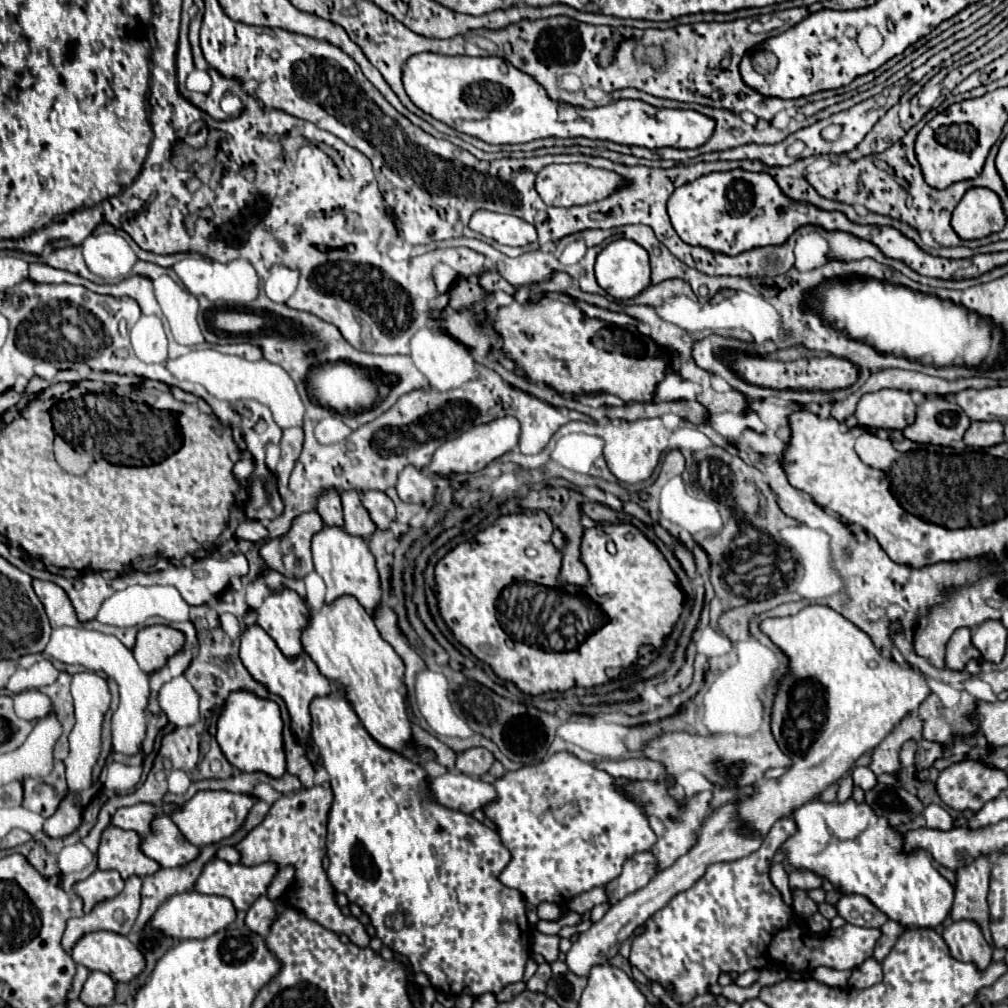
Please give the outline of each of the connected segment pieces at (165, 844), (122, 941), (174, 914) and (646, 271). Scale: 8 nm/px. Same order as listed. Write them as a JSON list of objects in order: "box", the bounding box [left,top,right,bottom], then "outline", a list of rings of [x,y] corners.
[{"box":[141,815,199,869],"outline":[[[165,815],[153,821],[153,833],[143,837],[141,849],[149,859],[157,861],[165,869],[183,867],[199,857],[199,849],[189,845],[189,841],[181,837],[177,825]]]},{"box":[71,931,145,983],"outline":[[[109,931],[87,933],[77,941],[71,957],[89,971],[107,973],[117,983],[129,983],[145,971],[145,955],[127,937]]]},{"box":[151,891,235,941],"outline":[[[187,891],[169,897],[153,915],[151,927],[161,931],[163,935],[181,941],[181,939],[205,939],[211,937],[213,933],[225,929],[229,923],[235,921],[235,909],[233,903],[227,897],[213,897],[213,895],[203,895],[197,891]]]},{"box":[595,239,651,299],"outline":[[[617,239],[611,241],[599,255],[597,255],[597,263],[595,263],[595,275],[597,275],[597,283],[615,299],[633,299],[637,297],[643,289],[647,289],[651,285],[651,265],[649,265],[649,255],[647,251],[637,245],[635,241],[629,239]]]}]

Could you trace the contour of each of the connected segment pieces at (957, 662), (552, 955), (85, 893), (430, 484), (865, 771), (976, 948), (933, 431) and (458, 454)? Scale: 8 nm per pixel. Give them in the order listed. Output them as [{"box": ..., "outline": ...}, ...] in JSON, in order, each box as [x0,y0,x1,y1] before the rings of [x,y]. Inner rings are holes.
[{"box":[945,629,979,671],"outline":[[[957,629],[953,637],[949,639],[947,653],[945,653],[945,667],[951,671],[965,671],[965,665],[971,659],[979,659],[977,649],[971,645],[971,631],[969,629]]]},{"box":[533,931,559,963],"outline":[[[537,931],[533,935],[533,951],[541,953],[547,963],[557,961],[557,957],[559,957],[559,937],[557,935],[543,935],[543,933]]]},{"box":[75,871,125,913],"outline":[[[95,871],[85,881],[75,885],[77,895],[85,903],[85,913],[89,913],[97,903],[117,897],[125,887],[125,881],[117,871]]]},{"box":[397,467,435,505],"outline":[[[405,467],[399,473],[397,493],[399,493],[401,501],[405,501],[405,503],[425,505],[435,495],[435,481],[425,471],[419,471],[415,467]]]},{"box":[851,767,877,791],"outline":[[[857,767],[851,777],[853,777],[853,785],[861,787],[863,791],[871,791],[877,785],[877,777],[869,767]]]},{"box":[943,921,991,971],"outline":[[[973,921],[951,923],[943,931],[943,939],[953,959],[961,963],[973,963],[979,971],[985,971],[991,965],[991,947]]]},{"box":[903,397,971,447],"outline":[[[927,397],[925,403],[917,405],[917,419],[913,425],[903,429],[903,435],[909,441],[915,443],[925,443],[925,445],[941,445],[941,447],[949,447],[953,441],[961,441],[965,431],[969,429],[971,419],[965,415],[965,411],[955,405],[953,401],[947,401],[943,397]]]},{"box":[427,417,519,477],"outline":[[[503,417],[493,421],[493,425],[477,425],[477,429],[465,431],[461,437],[449,439],[443,443],[431,463],[427,465],[427,471],[439,477],[449,477],[449,475],[459,475],[459,473],[475,473],[485,469],[493,459],[505,455],[507,451],[517,447],[517,437],[519,437],[519,421],[515,417]]]}]

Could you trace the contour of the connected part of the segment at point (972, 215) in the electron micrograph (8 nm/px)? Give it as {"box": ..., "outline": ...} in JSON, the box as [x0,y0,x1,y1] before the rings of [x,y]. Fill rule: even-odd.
{"box":[951,189,1005,239],"outline":[[[969,189],[953,211],[951,227],[959,239],[983,239],[991,233],[1001,231],[1005,215],[999,197],[989,189]]]}

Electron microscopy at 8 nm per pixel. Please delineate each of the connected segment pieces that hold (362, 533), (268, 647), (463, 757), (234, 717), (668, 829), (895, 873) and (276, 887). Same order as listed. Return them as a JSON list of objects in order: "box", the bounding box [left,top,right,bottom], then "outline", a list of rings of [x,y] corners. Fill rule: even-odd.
[{"box":[341,491,377,543],"outline":[[[353,491],[341,493],[341,501],[343,501],[343,511],[345,511],[345,531],[369,543],[377,527],[373,525],[367,509],[361,505],[361,495]]]},{"box":[241,625,331,757],"outline":[[[259,625],[247,627],[243,631],[243,635],[241,635],[241,661],[243,661],[243,665],[247,667],[247,671],[251,673],[251,677],[257,683],[261,683],[263,687],[267,687],[269,693],[275,693],[275,695],[279,695],[285,701],[289,717],[291,717],[291,733],[293,733],[293,737],[297,739],[299,745],[311,749],[311,753],[315,757],[315,751],[311,747],[311,713],[309,713],[309,703],[315,697],[325,697],[325,695],[331,693],[329,679],[325,679],[319,673],[317,665],[311,661],[311,657],[307,653],[297,657],[295,661],[287,659],[279,651],[275,641]]]},{"box":[455,747,495,779],"outline":[[[475,747],[475,749],[459,753],[455,765],[457,765],[459,773],[465,773],[465,775],[475,777],[475,779],[485,779],[489,775],[489,769],[491,769],[493,761],[495,759],[487,749]]]},{"box":[217,693,285,779],"outline":[[[231,693],[217,721],[217,743],[227,761],[243,773],[261,771],[273,779],[281,779],[285,773],[283,721],[279,705],[273,701],[259,699],[253,693]]]},{"box":[615,775,713,871],"outline":[[[667,775],[665,781],[633,781],[633,779],[625,779],[625,777],[617,777],[615,785],[623,787],[627,791],[627,797],[639,803],[639,807],[643,809],[643,813],[649,819],[651,829],[657,835],[657,843],[651,849],[651,853],[655,855],[657,871],[671,867],[673,861],[677,861],[677,857],[681,857],[689,849],[693,849],[693,845],[697,843],[697,837],[699,837],[699,829],[711,811],[711,799],[713,799],[711,789],[691,795],[685,801],[677,801],[673,795],[669,795],[669,789],[675,785],[673,775]]]},{"box":[785,801,953,929],"outline":[[[809,801],[791,815],[797,821],[797,833],[785,841],[787,859],[829,879],[843,893],[865,895],[889,919],[907,929],[935,929],[951,911],[953,887],[941,877],[925,851],[903,853],[901,835],[877,817],[867,803],[821,803]]]},{"box":[267,866,295,899],"outline":[[[292,866],[280,868],[279,873],[277,873],[277,877],[275,877],[273,883],[269,885],[267,896],[270,899],[281,897],[285,893],[285,890],[288,889],[289,886],[292,884],[294,872],[295,869]]]}]

